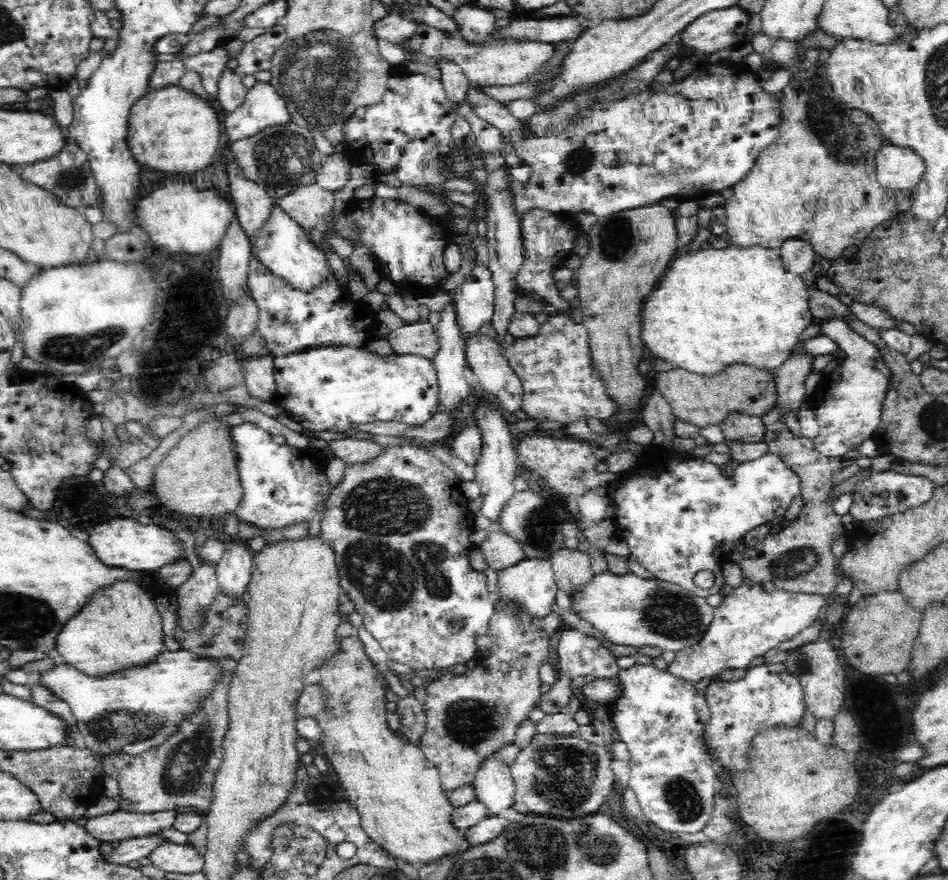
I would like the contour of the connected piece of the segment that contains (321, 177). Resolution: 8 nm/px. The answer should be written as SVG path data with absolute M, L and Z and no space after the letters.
M342 153L327 156L321 170L316 174L315 183L332 193L341 190L350 181L351 164Z

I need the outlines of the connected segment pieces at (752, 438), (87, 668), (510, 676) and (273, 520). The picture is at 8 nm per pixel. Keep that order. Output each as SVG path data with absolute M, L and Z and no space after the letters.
M730 414L720 424L727 441L732 442L762 442L766 427L759 416L748 414Z
M132 577L114 580L97 589L81 608L84 610L62 625L55 647L59 658L80 673L88 675L90 672L90 676L96 676L94 672L98 672L98 676L102 676L136 664L144 666L160 656L160 652L167 651L162 618L154 598Z
M497 597L494 601L495 614L491 616L488 630L488 636L492 639L490 656L481 660L480 668L476 667L463 675L445 672L426 687L426 730L420 738L419 747L439 771L442 788L447 792L464 784L473 784L480 764L490 754L495 754L500 748L514 742L518 724L529 719L530 710L539 704L542 696L540 686L543 683L538 671L550 656L550 640L543 628L544 621L524 613L516 603L504 607Z
M248 421L232 427L232 435L237 446L243 488L240 504L233 512L236 518L258 528L286 528L302 520L310 524L316 506L320 506L331 493L324 458L320 455L318 461L314 461L308 449L280 446L273 442L270 432Z

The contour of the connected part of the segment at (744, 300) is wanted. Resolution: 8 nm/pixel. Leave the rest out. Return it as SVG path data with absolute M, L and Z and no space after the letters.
M730 245L723 249L683 249L680 258L674 258L652 291L640 312L641 342L652 354L688 372L716 373L734 362L772 372L796 351L800 334L814 318L804 279L787 271L778 248Z

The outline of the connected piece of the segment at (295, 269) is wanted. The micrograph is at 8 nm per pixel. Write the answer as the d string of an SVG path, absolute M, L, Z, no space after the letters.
M275 202L271 218L260 228L252 239L252 256L267 266L276 276L283 277L292 289L310 292L320 286L330 270L326 254L310 239L309 232L304 231L298 223L290 219Z

